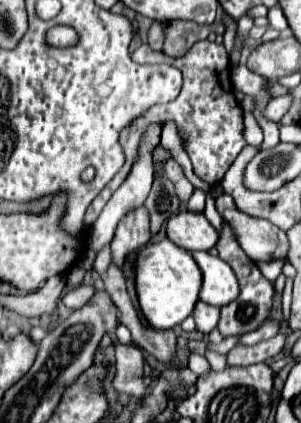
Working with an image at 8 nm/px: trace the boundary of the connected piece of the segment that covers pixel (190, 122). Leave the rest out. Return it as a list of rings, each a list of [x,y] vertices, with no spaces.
[[[198,41],[184,57],[180,59],[172,59],[164,53],[156,53],[152,51],[146,43],[140,45],[134,53],[132,53],[132,59],[136,63],[168,63],[168,65],[174,65],[182,71],[182,77],[184,77],[184,85],[182,85],[182,91],[180,95],[170,101],[168,105],[154,105],[152,109],[148,109],[146,115],[138,117],[138,121],[132,121],[132,125],[128,125],[128,129],[122,129],[120,133],[120,145],[124,149],[124,155],[126,155],[126,163],[124,167],[120,169],[120,173],[116,173],[116,177],[102,189],[102,193],[92,201],[88,213],[86,213],[86,225],[92,225],[94,219],[100,215],[100,211],[104,209],[107,201],[110,199],[110,195],[114,193],[120,187],[120,183],[124,181],[124,177],[128,175],[130,167],[134,165],[136,157],[138,157],[138,141],[140,141],[140,135],[142,131],[146,129],[148,123],[166,123],[170,119],[176,121],[178,125],[178,131],[186,135],[186,141],[184,141],[184,149],[186,153],[190,155],[192,159],[192,165],[194,165],[194,173],[210,183],[210,185],[216,185],[222,181],[224,173],[230,169],[232,161],[238,157],[238,153],[248,145],[246,139],[244,139],[244,113],[242,113],[242,107],[240,103],[236,101],[234,97],[234,91],[232,91],[232,83],[230,83],[230,75],[228,71],[220,71],[218,67],[230,67],[230,61],[228,61],[228,53],[224,49],[224,45],[216,45],[216,43],[210,43],[210,41]]]

